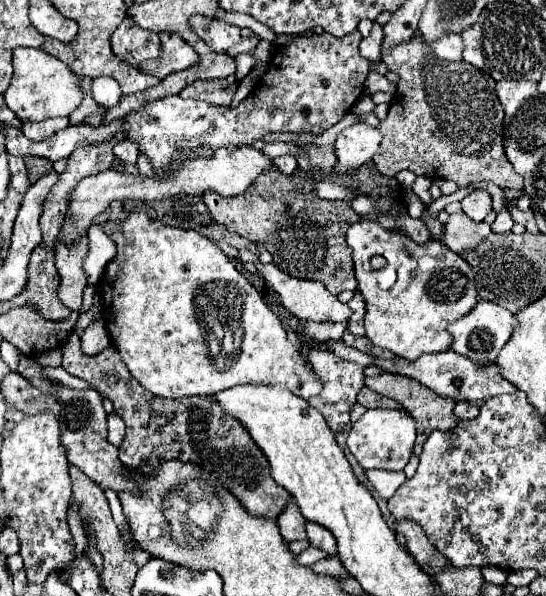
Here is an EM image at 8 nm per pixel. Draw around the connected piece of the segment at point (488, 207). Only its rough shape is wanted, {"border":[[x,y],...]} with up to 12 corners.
{"border":[[484,189],[464,197],[464,213],[484,221],[492,211],[492,197]]}

